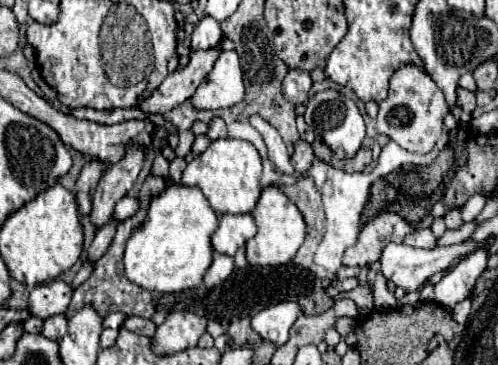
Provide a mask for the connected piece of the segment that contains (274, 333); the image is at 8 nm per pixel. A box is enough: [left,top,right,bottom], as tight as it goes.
[252,301,302,347]

